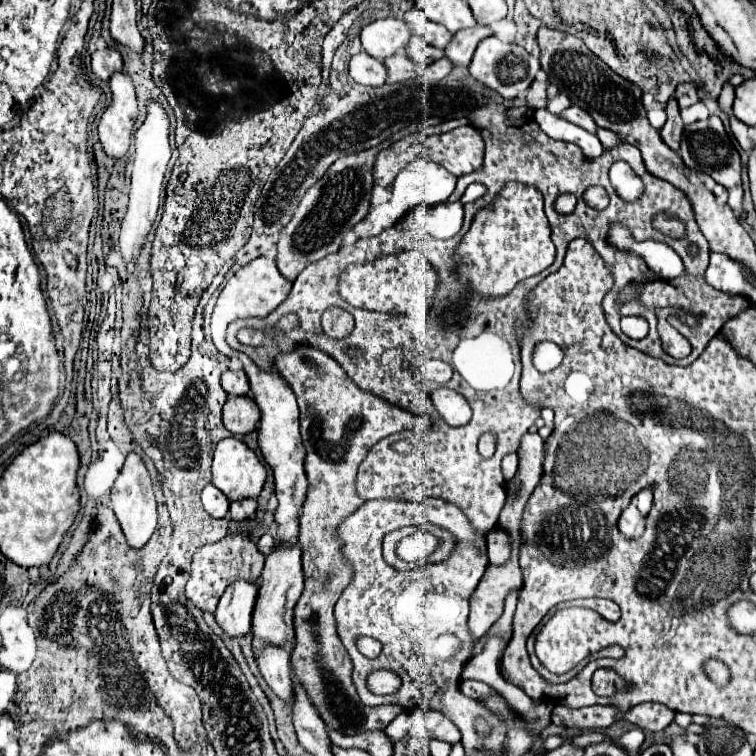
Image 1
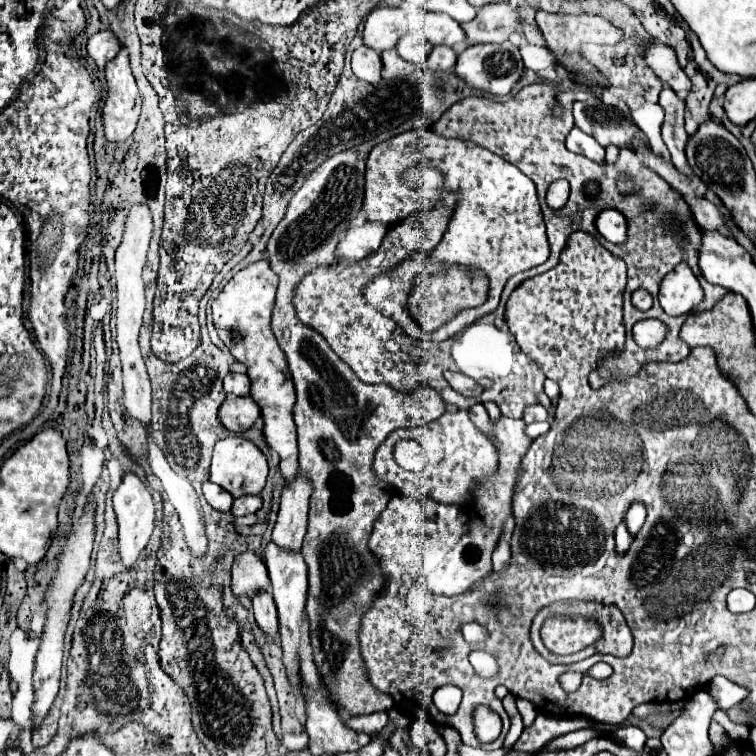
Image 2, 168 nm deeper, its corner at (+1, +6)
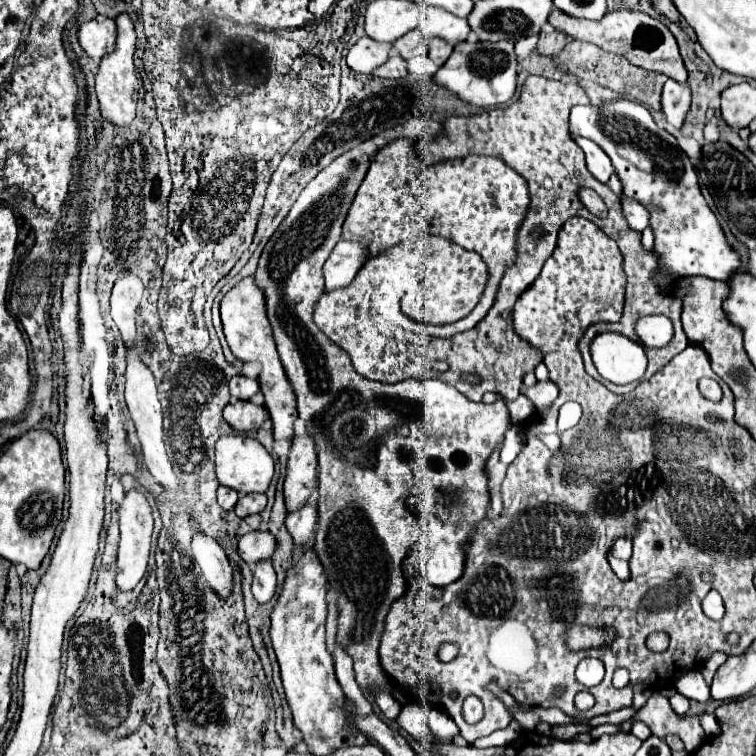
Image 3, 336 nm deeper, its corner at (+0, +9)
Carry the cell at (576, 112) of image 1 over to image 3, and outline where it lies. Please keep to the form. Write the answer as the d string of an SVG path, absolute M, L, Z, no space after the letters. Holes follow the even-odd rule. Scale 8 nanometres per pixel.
M627 98L605 100L603 104L573 106L569 130L597 142L611 158L623 184L623 196L639 200L651 214L655 252L661 258L665 276L705 276L729 282L741 268L741 256L727 242L717 216L709 210L697 182L695 168L677 146L675 136L659 128L649 110Z

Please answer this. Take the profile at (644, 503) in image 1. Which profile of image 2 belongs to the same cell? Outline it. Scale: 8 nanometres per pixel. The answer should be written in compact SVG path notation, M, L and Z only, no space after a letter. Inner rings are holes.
M634 503L628 513L626 513L626 527L628 527L628 533L630 537L636 537L636 533L642 529L644 525L644 519L646 519L646 509L644 505L640 503Z

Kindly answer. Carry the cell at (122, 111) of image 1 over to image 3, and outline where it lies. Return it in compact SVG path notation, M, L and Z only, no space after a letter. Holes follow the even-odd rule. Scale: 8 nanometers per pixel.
M121 14L115 22L117 22L117 46L115 46L113 54L103 56L99 62L99 72L95 76L95 92L97 92L99 104L101 104L103 118L107 122L111 122L113 126L129 126L135 118L137 100L139 100L139 92L141 92L141 84L139 84L135 66L133 66L135 28L133 28L133 20L129 18L129 14Z

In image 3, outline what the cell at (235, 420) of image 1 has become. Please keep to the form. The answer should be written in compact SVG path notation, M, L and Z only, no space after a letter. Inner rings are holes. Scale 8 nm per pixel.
M233 400L223 408L223 418L231 428L239 432L249 432L257 430L269 418L269 414L263 406L255 406L249 400Z

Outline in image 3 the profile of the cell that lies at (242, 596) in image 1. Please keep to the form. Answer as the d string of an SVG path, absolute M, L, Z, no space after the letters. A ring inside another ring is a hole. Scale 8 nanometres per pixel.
M249 532L239 540L239 558L253 566L257 562L269 560L275 552L275 538L269 532Z

